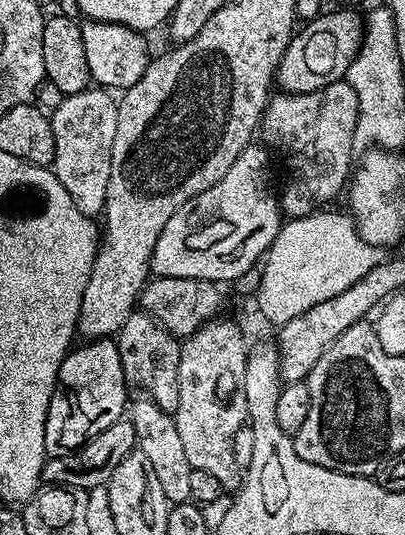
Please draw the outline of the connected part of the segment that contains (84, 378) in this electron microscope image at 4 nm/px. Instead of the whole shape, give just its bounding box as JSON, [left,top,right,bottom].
[45,338,129,458]

